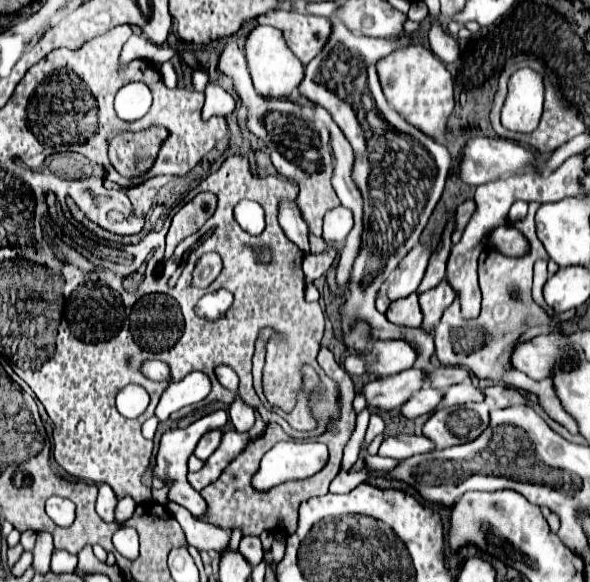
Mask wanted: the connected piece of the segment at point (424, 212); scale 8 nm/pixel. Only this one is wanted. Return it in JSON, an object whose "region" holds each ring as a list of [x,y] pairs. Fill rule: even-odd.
{"region":[[[331,20],[331,34],[317,58],[305,66],[305,78],[299,92],[313,104],[323,106],[351,142],[355,150],[353,178],[365,200],[365,222],[367,212],[373,220],[367,222],[367,232],[363,232],[363,254],[355,260],[355,282],[351,282],[347,302],[341,308],[343,318],[347,324],[355,322],[355,318],[367,318],[371,330],[379,334],[379,340],[403,338],[405,342],[415,344],[415,348],[419,348],[419,358],[427,362],[435,352],[433,332],[425,332],[421,326],[405,328],[391,324],[375,310],[379,288],[393,274],[401,258],[419,242],[451,172],[447,148],[425,138],[423,132],[401,120],[381,90],[377,62],[405,44],[407,38],[383,40],[359,36],[345,28],[341,20]],[[367,156],[375,156],[375,160],[371,158],[367,162]]]}

